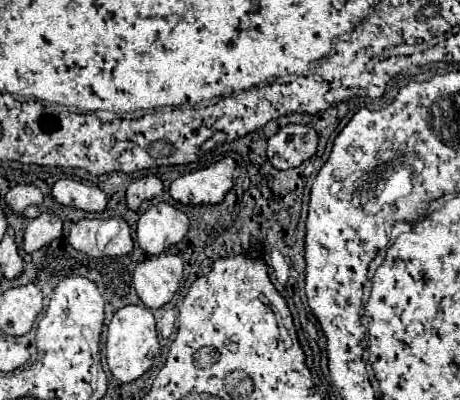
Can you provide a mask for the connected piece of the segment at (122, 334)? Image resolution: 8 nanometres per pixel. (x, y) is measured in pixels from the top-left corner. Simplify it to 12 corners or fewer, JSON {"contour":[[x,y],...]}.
{"contour":[[145,306],[119,308],[107,326],[107,366],[133,382],[159,352]]}

